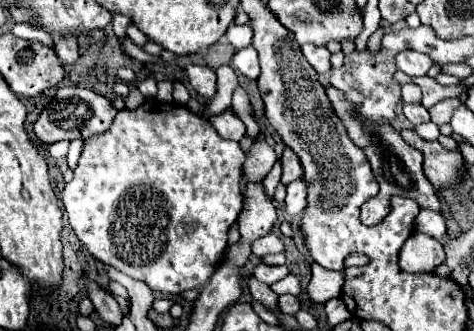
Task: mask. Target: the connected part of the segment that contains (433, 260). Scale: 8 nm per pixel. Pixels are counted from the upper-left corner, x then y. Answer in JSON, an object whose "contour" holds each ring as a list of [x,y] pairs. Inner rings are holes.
{"contour":[[[412,233],[400,251],[400,267],[410,273],[434,271],[446,261],[444,247],[426,233]]]}

